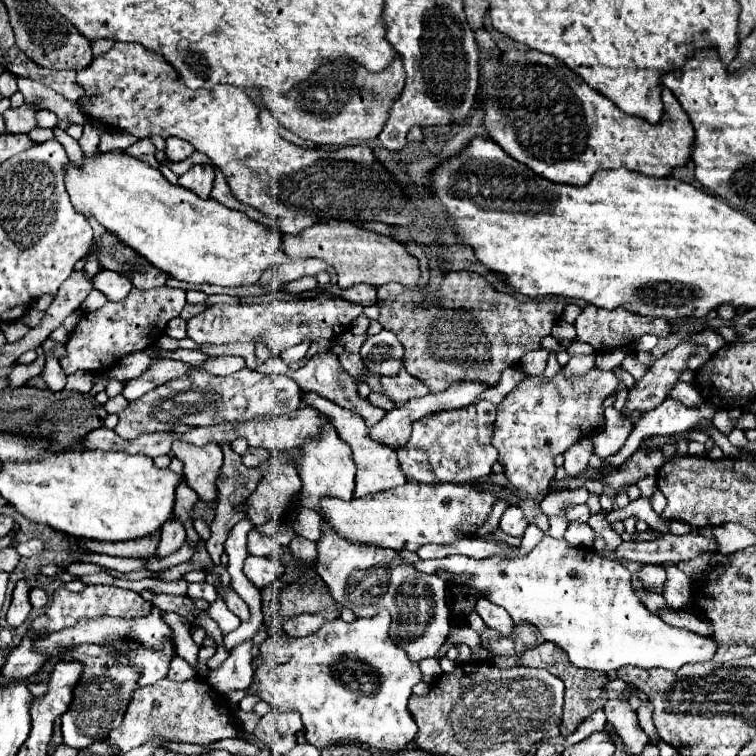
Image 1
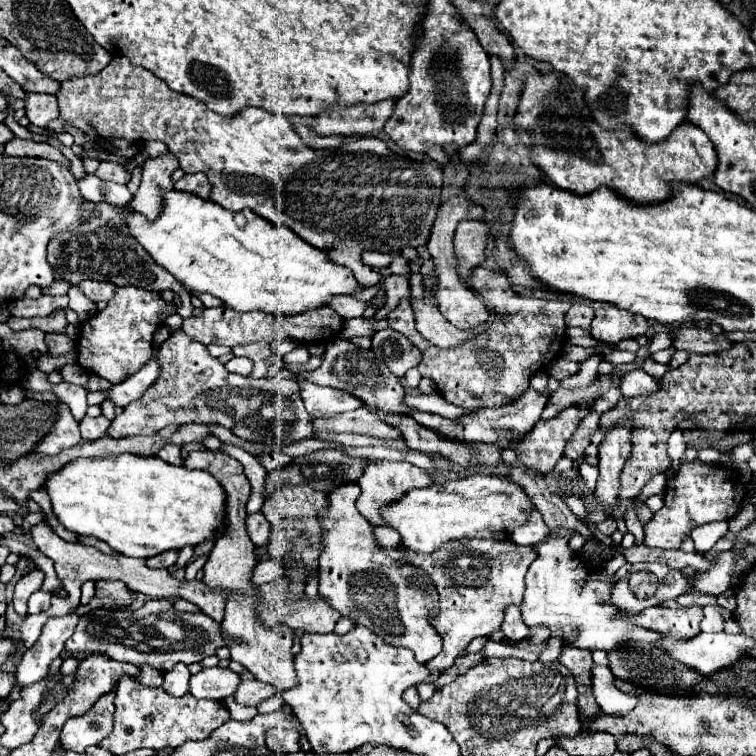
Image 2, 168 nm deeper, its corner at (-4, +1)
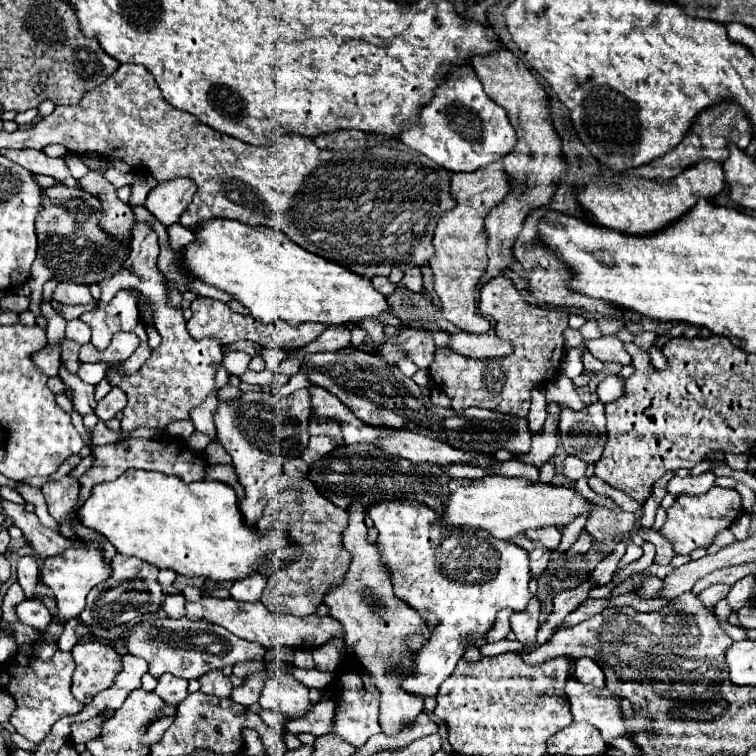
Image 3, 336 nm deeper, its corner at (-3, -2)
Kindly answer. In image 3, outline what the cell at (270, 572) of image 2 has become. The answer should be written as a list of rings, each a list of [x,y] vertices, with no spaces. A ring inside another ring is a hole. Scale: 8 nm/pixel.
[[[248,577],[246,581],[238,581],[230,589],[230,597],[240,603],[260,601],[260,595],[266,587],[266,577]]]

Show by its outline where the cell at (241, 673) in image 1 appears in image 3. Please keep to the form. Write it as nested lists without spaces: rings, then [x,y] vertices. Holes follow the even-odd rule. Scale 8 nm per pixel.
[[[164,717],[162,721],[156,721],[156,723],[152,723],[152,727],[150,727],[150,729],[146,731],[146,735],[142,737],[142,739],[144,739],[142,743],[144,743],[146,747],[152,747],[152,745],[156,745],[156,743],[162,739],[162,733],[164,733],[164,731],[170,727],[172,719],[174,719],[174,717]]]

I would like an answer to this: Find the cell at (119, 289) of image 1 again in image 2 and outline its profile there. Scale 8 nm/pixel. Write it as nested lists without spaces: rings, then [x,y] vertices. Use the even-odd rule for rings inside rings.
[[[85,280],[79,284],[81,290],[87,294],[89,300],[93,302],[109,302],[115,292],[117,292],[117,286],[113,282],[97,282],[97,280]]]

